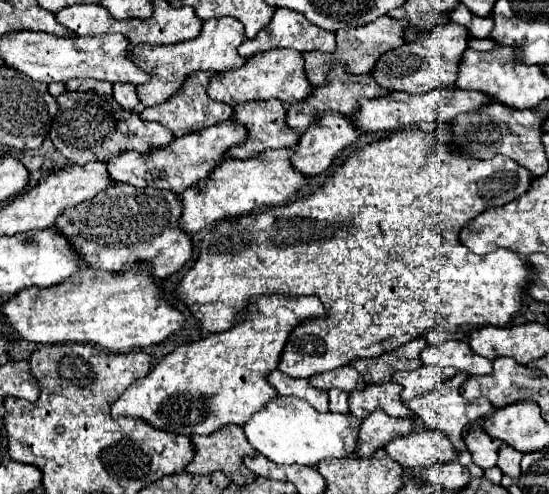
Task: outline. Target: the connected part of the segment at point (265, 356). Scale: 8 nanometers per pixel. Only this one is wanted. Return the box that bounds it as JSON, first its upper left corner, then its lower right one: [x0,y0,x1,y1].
[112,296,326,434]

